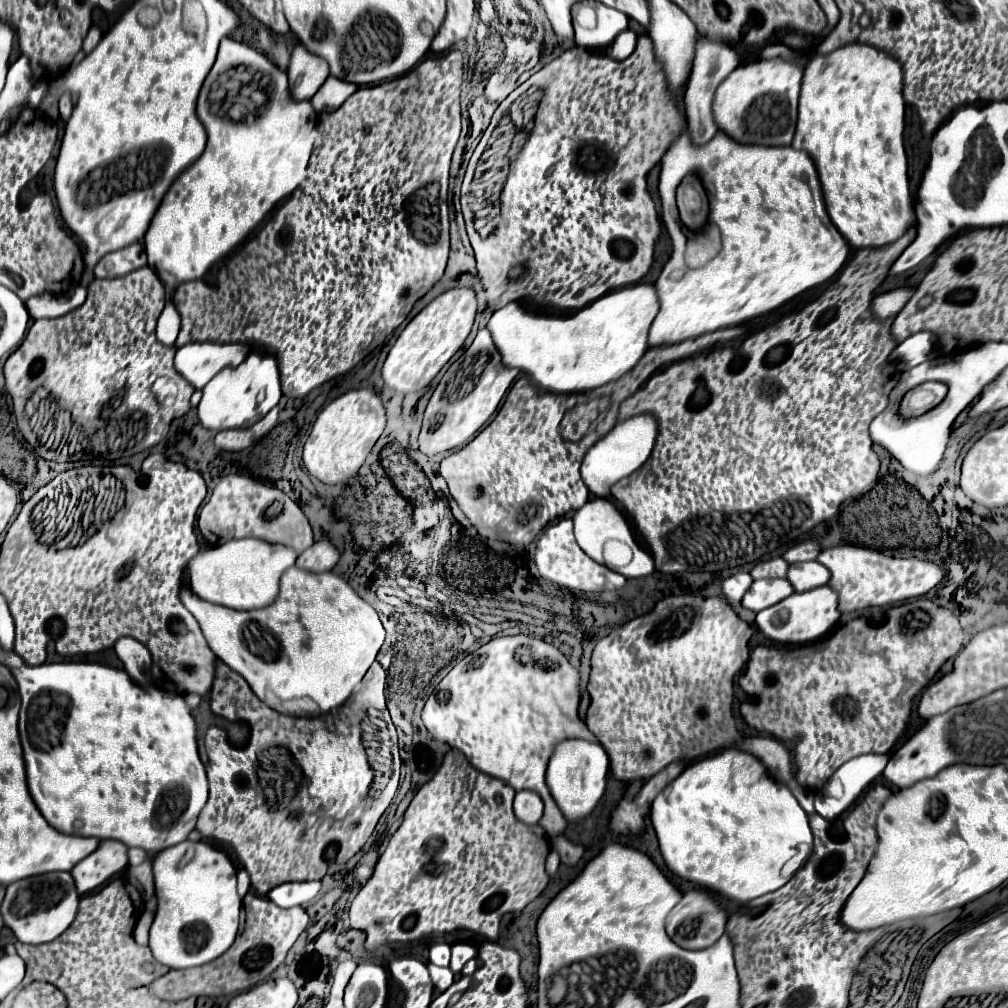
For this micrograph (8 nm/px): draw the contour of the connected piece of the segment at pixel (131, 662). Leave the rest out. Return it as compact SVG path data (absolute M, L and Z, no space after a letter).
M120 638L114 646L118 658L122 660L126 672L136 680L136 682L146 682L144 672L150 666L150 652L146 650L144 644L140 644L134 638Z

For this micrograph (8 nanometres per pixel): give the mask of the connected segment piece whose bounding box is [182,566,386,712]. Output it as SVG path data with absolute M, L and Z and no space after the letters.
M296 566L288 568L280 578L280 594L274 604L260 610L232 610L220 604L198 598L192 590L182 588L182 602L198 620L202 634L212 652L230 668L234 668L252 688L252 692L270 708L284 708L282 702L294 698L312 698L320 712L328 712L340 706L352 692L352 688L364 678L366 670L374 662L382 642L384 626L376 610L364 602L352 586L334 572L314 574Z

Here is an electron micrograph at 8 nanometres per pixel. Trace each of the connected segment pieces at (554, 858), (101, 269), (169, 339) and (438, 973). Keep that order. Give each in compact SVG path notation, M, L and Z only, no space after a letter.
M552 848L549 855L547 856L545 864L546 872L550 877L555 876L559 868L559 865L560 865L560 856L557 853L557 851L554 848Z
M130 244L122 250L106 254L94 268L96 278L116 278L124 276L132 270L146 266L146 252L142 244Z
M159 316L157 320L156 338L164 346L174 346L178 330L180 330L181 321L164 321L163 319L165 318Z
M428 963L427 967L435 989L441 993L447 990L454 982L455 974L449 967L439 967L432 963Z

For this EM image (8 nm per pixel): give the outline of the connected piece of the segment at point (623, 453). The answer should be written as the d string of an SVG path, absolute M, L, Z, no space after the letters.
M638 414L632 416L628 420L618 422L602 440L598 440L588 454L582 460L582 478L584 484L588 486L588 490L594 496L600 498L608 498L610 496L610 488L622 480L624 476L630 476L634 470L638 470L650 456L654 442L656 442L656 434L658 434L658 420L654 418L654 414Z

